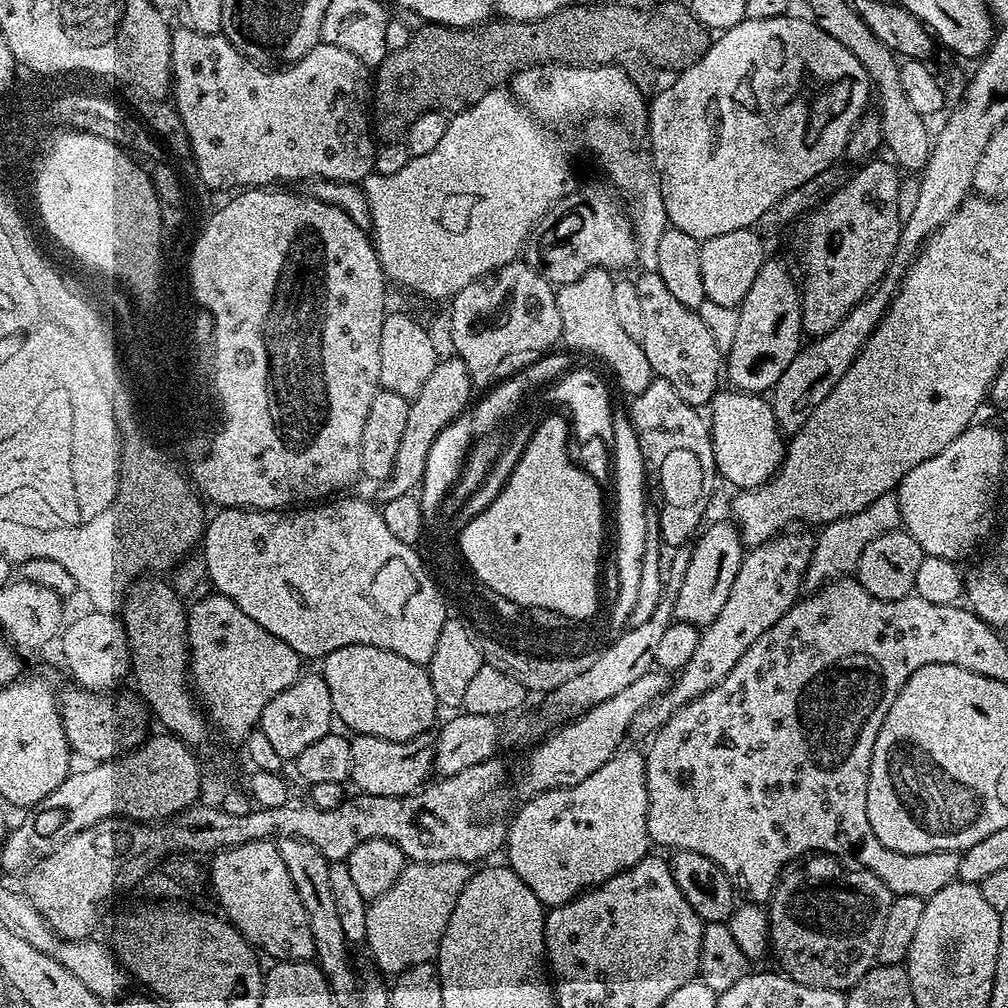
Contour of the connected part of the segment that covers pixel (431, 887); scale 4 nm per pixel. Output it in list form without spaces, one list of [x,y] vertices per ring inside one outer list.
[[[457,860],[437,864],[409,863],[386,894],[367,905],[365,941],[377,966],[384,972],[399,974],[415,964],[435,961],[450,914],[454,914],[454,906],[473,875],[469,865]]]

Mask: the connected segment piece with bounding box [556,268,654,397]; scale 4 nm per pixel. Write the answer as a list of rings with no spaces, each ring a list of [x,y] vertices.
[[[595,268],[582,274],[578,282],[559,285],[556,301],[558,314],[562,318],[562,340],[565,345],[569,344],[569,349],[577,353],[589,352],[590,355],[605,360],[609,370],[616,375],[621,390],[628,392],[629,397],[634,397],[642,394],[646,386],[650,386],[654,373],[640,341],[630,338],[630,334],[622,330],[614,314],[615,285],[613,273],[607,268]]]

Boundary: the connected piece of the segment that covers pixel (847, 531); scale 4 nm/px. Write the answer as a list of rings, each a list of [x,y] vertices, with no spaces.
[[[891,491],[875,499],[868,507],[864,507],[858,514],[844,516],[836,519],[834,523],[825,525],[820,536],[816,536],[812,554],[811,565],[807,568],[805,587],[810,590],[819,588],[829,580],[841,579],[851,575],[860,561],[862,551],[866,546],[884,533],[895,531],[900,523],[900,507],[896,494]]]

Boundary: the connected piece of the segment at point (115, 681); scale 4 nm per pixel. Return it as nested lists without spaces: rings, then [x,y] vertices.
[[[87,610],[77,620],[69,619],[63,625],[58,645],[64,651],[68,672],[75,683],[90,692],[111,693],[130,672],[128,645],[122,631],[121,621],[112,612]]]

